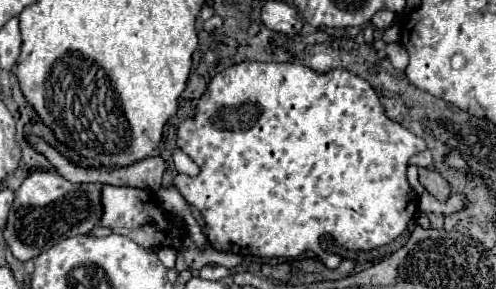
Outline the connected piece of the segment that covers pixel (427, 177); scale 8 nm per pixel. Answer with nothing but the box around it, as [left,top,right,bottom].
[420,169,450,201]

